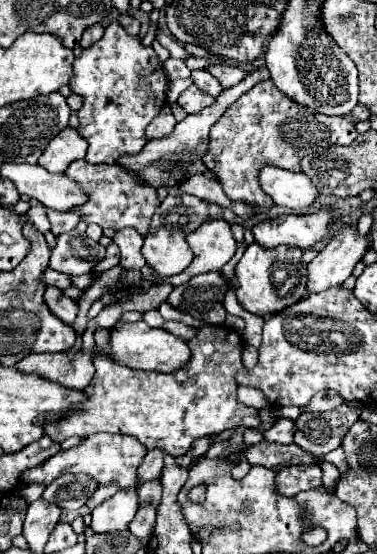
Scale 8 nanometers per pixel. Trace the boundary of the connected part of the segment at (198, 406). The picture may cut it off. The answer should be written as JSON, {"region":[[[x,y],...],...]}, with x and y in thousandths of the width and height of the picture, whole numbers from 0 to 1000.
{"region":[[[538,588],[523,603],[523,610],[496,617],[507,628],[507,653],[454,675],[427,675],[427,671],[385,671],[385,668],[353,668],[326,657],[310,657],[300,646],[279,646],[279,639],[252,646],[252,682],[241,693],[225,700],[225,711],[236,711],[236,726],[204,740],[204,747],[188,747],[183,755],[167,755],[162,762],[135,762],[119,765],[119,783],[162,801],[167,794],[188,787],[231,791],[257,780],[294,780],[294,783],[332,783],[363,791],[390,812],[427,809],[454,823],[485,823],[507,809],[507,801],[523,791],[538,787],[570,787],[586,783],[592,776],[618,776],[618,773],[687,773],[692,758],[682,751],[676,736],[660,736],[629,722],[629,686],[623,675],[639,657],[639,635],[645,635],[645,614],[629,599],[592,592],[592,588]]]}

